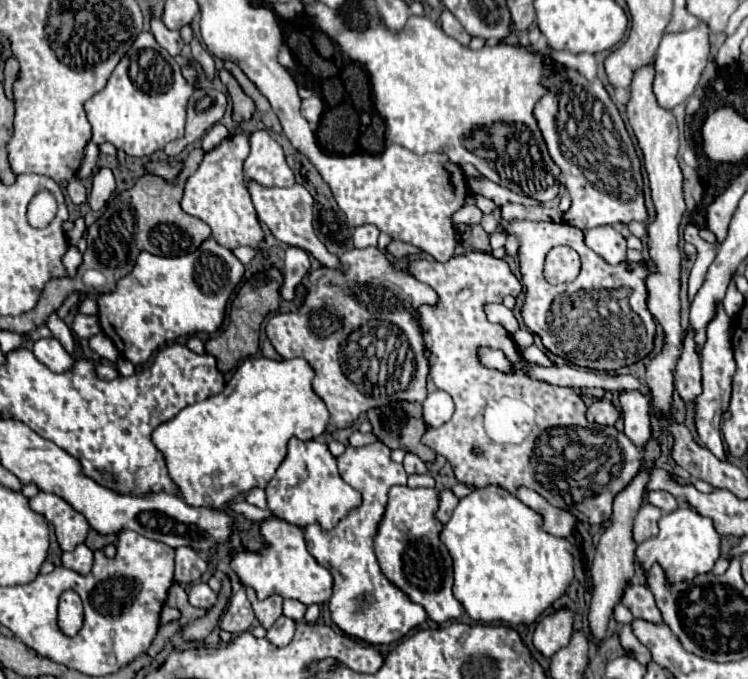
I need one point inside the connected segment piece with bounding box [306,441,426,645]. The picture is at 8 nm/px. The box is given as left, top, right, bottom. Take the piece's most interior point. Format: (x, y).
(364, 605)

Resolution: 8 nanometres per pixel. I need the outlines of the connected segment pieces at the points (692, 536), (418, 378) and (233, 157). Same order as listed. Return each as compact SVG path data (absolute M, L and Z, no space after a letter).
M684 507L666 513L658 525L660 525L658 535L646 539L636 549L636 557L642 569L650 569L650 565L658 563L662 565L662 569L666 569L666 577L670 577L670 581L684 581L700 573L712 571L716 559L720 557L720 535L714 529L712 519L702 517L692 507Z
M350 249L340 255L338 267L318 267L308 273L308 295L302 307L296 313L272 315L266 325L266 335L284 359L302 357L310 363L316 373L312 389L328 407L330 425L346 429L368 409L384 407L392 401L422 403L426 399L428 357L418 321L418 307L434 307L436 303L438 295L430 285L420 283L406 271L394 269L380 249Z
M248 133L230 135L218 147L208 151L198 171L188 179L180 203L182 211L208 223L208 227L212 229L212 239L216 239L220 245L228 249L236 249L240 245L258 249L260 241L264 239L264 231L256 217L256 209L244 185L244 173L242 173L242 163L250 153L248 137L250 137Z

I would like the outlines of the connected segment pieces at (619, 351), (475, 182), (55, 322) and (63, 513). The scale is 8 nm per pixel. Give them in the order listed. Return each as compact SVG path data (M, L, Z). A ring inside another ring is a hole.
M496 207L492 213L488 213L488 215L484 215L482 217L482 227L484 227L484 231L488 233L488 235L492 235L496 229L500 229L502 227L502 231L506 233L506 235L514 235L516 239L518 239L518 243L520 243L520 247L518 247L518 261L520 261L520 273L522 273L522 287L526 289L526 299L524 299L524 305L522 305L522 319L524 319L524 325L534 333L534 335L538 335L540 339L542 339L542 345L550 351L550 353L554 353L554 355L558 355L558 357L562 357L562 359L566 359L566 361L570 361L572 365L578 365L578 367L584 367L584 369L594 369L594 371L614 371L614 369L620 369L620 367L626 367L626 365L632 365L632 363L636 363L638 359L642 359L642 357L646 357L650 351L652 351L652 345L654 345L654 319L650 317L650 311L646 309L646 283L644 283L644 279L646 279L646 273L648 273L648 267L644 265L644 263L640 263L634 271L626 271L626 263L622 263L622 265L606 265L606 261L602 261L602 257L598 257L592 249L588 249L582 241L580 241L580 229L576 229L576 227L572 227L572 225L568 225L568 223L554 223L554 221L510 221L510 223L506 223L506 225L502 225L504 223L504 219L502 219L502 213L500 213L500 207ZM556 245L570 245L570 247L574 247L576 251L578 251L578 255L580 255L580 261L582 261L582 269L580 269L580 275L576 277L576 281L572 281L570 285L550 285L546 279L544 279L544 275L542 275L542 269L544 269L544 257L548 255L548 251L552 249L552 247L556 247ZM570 297L570 301L574 301L572 303L572 309L574 309L574 317L572 317L572 313L566 317L564 315L564 309L562 309L562 323L568 323L568 325L578 325L578 327L556 327L554 323L560 323L560 315L558 315L558 319L552 319L552 311L554 311L554 305L556 305L556 299L568 299ZM580 303L582 303L582 309L584 309L584 313L586 313L586 317L588 319L578 319L578 315L576 315L576 309L580 307Z
M468 179L468 185L474 193L480 193L488 199L492 199L496 205L506 205L506 203L520 203L520 205L542 205L536 199L528 199L524 195L516 195L510 189L504 189L488 179Z
M52 313L46 321L46 327L52 331L52 335L62 343L62 347L68 351L68 353L74 353L74 337L72 337L72 331L70 327L58 317L58 313Z
M40 491L36 497L30 499L30 507L36 513L42 513L56 531L56 539L62 551L74 551L76 545L84 543L90 525L86 517L74 511L62 497Z

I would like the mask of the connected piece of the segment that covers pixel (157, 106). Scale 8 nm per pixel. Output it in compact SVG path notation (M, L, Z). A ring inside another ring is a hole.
M140 33L136 41L132 43L130 51L122 57L122 61L116 65L112 77L108 79L108 85L96 93L86 103L86 115L92 125L92 141L94 143L112 143L116 149L124 151L132 157L150 157L152 153L164 149L166 143L178 139L184 135L184 123L186 123L186 103L190 95L194 93L194 85L188 83L182 77L180 65L162 49L152 33Z

